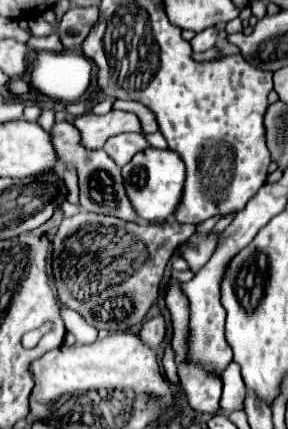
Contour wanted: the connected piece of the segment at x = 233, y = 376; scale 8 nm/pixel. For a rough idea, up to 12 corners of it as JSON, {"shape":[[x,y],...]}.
{"shape":[[232,362],[222,376],[220,406],[244,410],[244,382]]}

